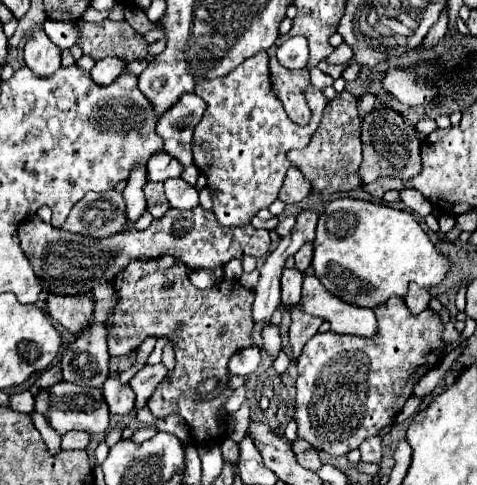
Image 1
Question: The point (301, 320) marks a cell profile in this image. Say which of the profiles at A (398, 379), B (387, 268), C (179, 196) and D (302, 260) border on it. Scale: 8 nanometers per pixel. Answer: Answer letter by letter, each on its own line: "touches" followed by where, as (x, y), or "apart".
A: touches (304, 345)
B: apart
C: apart
D: apart

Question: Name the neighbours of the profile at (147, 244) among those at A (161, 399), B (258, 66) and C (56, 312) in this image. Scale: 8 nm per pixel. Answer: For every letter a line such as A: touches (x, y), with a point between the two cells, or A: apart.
A: touches (153, 258)
B: touches (226, 226)
C: touches (67, 294)

